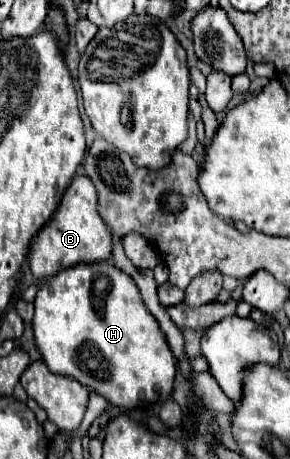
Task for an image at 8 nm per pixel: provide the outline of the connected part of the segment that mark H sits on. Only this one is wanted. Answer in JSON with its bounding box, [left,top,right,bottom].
[34,261,176,407]

